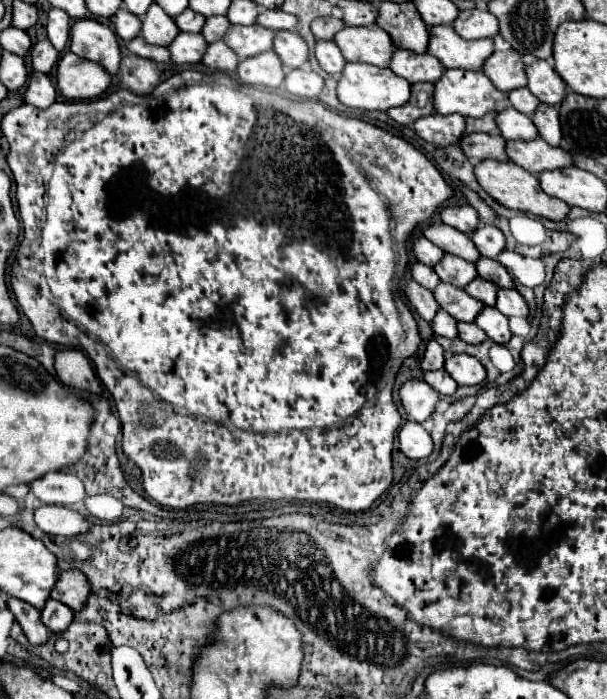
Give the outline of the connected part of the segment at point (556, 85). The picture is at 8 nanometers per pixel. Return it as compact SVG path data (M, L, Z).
M534 61L526 67L530 93L546 105L560 105L566 97L566 83L554 73L546 61Z

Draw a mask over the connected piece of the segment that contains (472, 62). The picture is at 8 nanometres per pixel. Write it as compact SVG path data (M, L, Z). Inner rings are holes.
M436 25L430 29L428 53L446 69L482 69L486 57L494 53L492 39L466 41L454 33L452 25Z

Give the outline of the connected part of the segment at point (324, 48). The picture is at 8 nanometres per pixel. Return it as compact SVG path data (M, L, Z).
M318 41L314 47L314 57L316 57L318 65L334 77L338 77L346 65L346 61L344 61L342 53L338 53L334 41Z

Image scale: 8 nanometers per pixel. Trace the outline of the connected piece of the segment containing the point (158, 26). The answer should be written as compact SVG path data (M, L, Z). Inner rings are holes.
M150 5L148 13L142 17L142 37L150 45L170 45L170 41L178 35L178 27L172 17L166 17L158 5Z

